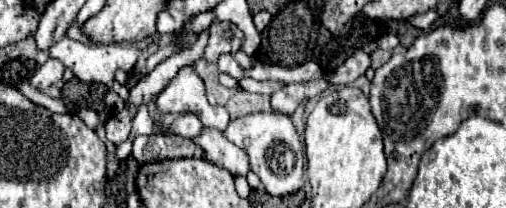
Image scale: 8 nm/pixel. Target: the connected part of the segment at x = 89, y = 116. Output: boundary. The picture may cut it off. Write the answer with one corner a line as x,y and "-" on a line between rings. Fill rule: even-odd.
82,108
82,110
78,110
76,114
78,114
78,116
86,122
86,126
92,128
92,130
96,130
96,128
100,126
100,118
98,118
98,114
96,114
94,110
90,110
90,108

